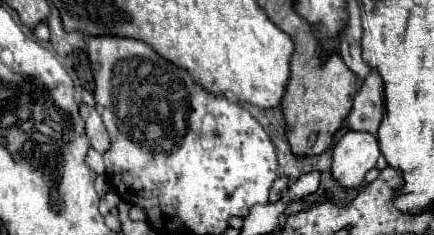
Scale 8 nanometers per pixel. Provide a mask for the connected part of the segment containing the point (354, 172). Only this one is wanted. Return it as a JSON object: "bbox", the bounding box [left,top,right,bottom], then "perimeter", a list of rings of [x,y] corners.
{"bbox":[333,131,381,187],"perimeter":[[[347,131],[333,147],[333,177],[345,187],[359,187],[381,151],[377,139],[365,131]]]}

